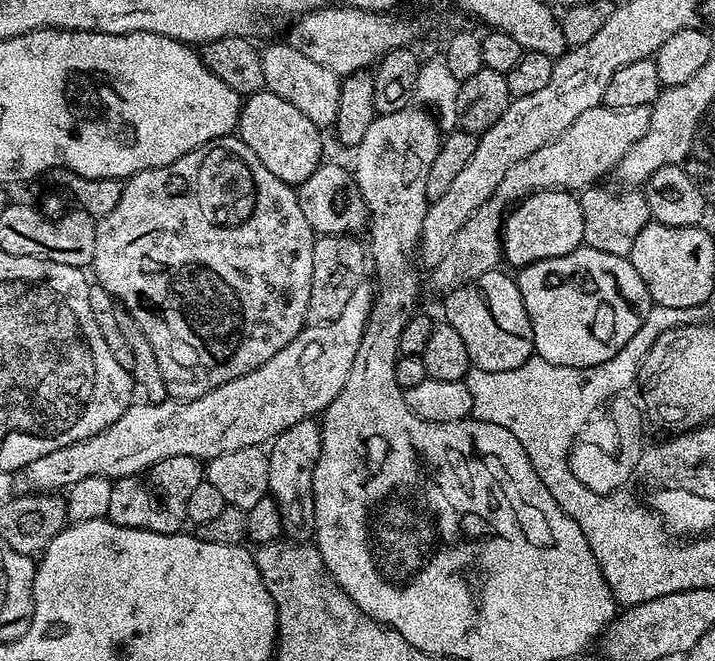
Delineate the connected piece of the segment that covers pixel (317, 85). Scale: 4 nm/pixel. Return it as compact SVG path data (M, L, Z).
M287 42L263 45L260 57L262 78L267 91L278 94L278 98L286 98L290 106L302 110L302 114L306 114L306 118L310 118L310 122L314 122L317 128L324 130L327 124L328 127L335 125L341 77L326 70L326 66L318 66L318 62L306 58L302 50Z

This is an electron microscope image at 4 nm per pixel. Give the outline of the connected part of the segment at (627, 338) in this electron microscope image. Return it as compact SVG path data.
M587 246L558 258L530 262L515 273L514 279L530 318L535 355L554 366L598 368L610 362L610 358L617 356L632 341L634 334L638 334L649 310L654 307L652 295L646 290L646 282L642 282L628 256L606 254L606 250L594 250Z

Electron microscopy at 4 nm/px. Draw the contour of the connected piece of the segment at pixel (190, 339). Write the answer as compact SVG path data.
M225 138L210 144L203 144L198 150L190 150L190 154L182 154L178 162L170 162L161 168L151 168L145 172L137 172L127 177L122 198L118 198L118 206L110 210L110 214L99 217L94 238L94 258L91 271L96 271L95 283L101 284L119 307L132 315L134 322L142 326L142 334L150 341L154 355L158 358L158 366L162 366L162 378L166 382L169 397L174 400L190 400L200 398L216 386L239 378L257 370L282 350L300 331L306 327L306 306L310 299L310 274L314 270L314 246L316 236L310 222L306 222L306 214L302 214L302 206L298 206L296 188L282 182L258 162L258 154L250 150L238 138Z

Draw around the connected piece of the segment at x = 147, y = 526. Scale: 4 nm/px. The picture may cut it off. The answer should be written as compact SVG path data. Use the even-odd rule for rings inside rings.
M170 457L149 466L143 472L115 481L110 490L110 510L107 519L118 526L134 530L150 530L158 534L170 534L185 527L188 515L186 501L206 478L206 468L194 457Z

